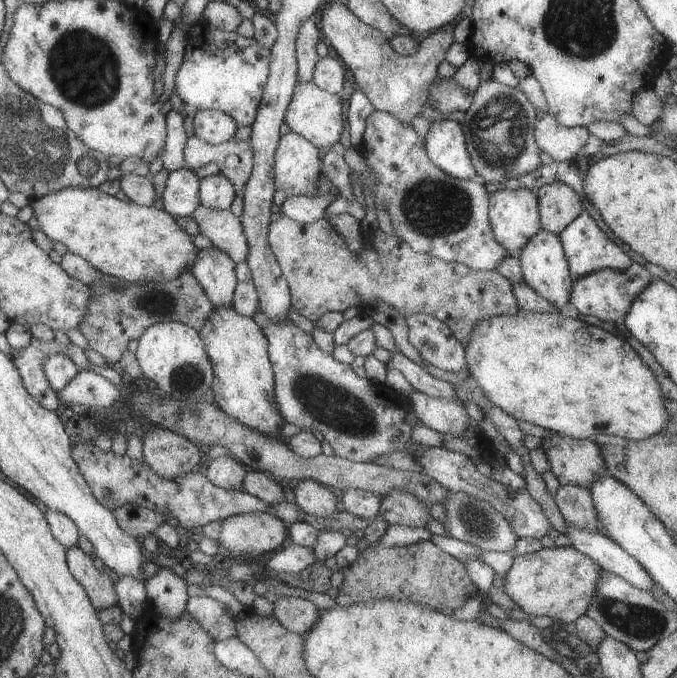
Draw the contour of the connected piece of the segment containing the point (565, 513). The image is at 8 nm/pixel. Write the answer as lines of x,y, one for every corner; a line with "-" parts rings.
559,485
553,500
566,523
589,530
589,532
604,534
588,489

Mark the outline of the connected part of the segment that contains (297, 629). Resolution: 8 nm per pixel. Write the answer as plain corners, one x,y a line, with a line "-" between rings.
279,597
274,603
273,614
291,632
306,636
319,620
319,608
300,597

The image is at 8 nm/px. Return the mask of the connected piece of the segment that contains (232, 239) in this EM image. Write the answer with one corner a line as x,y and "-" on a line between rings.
201,205
191,216
199,227
200,234
226,252
237,264
249,258
249,240
245,236
242,217
233,212
215,210

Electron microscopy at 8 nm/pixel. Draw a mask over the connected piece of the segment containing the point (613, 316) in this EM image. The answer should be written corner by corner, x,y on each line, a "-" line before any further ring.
631,263
629,268
621,271
614,271
610,268
603,268
597,272
591,272
587,276
572,280
571,292
569,292
569,302
583,316
595,316
599,320
619,323
625,318
625,313
629,310
633,298
647,288
652,276
649,271
640,264

